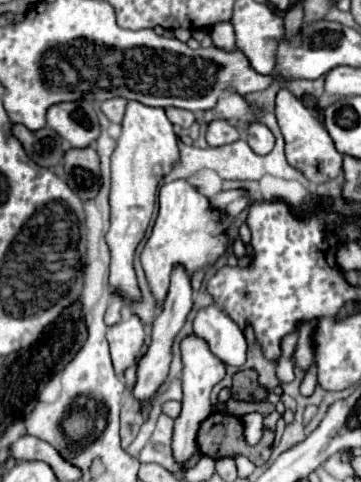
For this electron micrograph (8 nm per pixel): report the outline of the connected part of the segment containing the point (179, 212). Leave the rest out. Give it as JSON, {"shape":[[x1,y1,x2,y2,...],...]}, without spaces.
{"shape":[[173,180,165,182,159,188,159,214,153,224,151,236,141,252,141,266,145,270,147,284,155,296,157,308,163,306,169,286,169,274,175,264,185,266,189,272,195,272,199,268,205,268,213,264,227,248,227,234,213,234,213,230,221,228,221,212,209,208,209,200,193,188,185,180]]}

